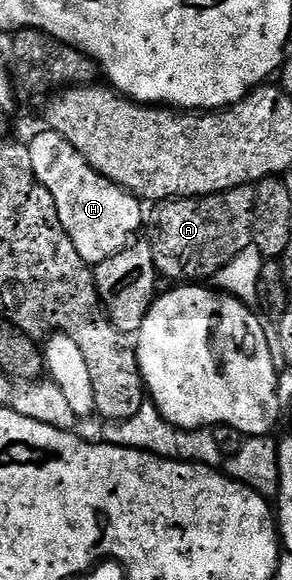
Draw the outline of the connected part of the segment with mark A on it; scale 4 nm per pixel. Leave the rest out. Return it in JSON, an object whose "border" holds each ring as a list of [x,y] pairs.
{"border":[[[255,187],[231,188],[215,192],[213,196],[194,196],[162,200],[151,205],[146,212],[146,241],[152,248],[153,262],[161,277],[172,282],[204,282],[216,275],[224,266],[236,258],[242,250],[252,246],[252,223],[254,222]]]}

